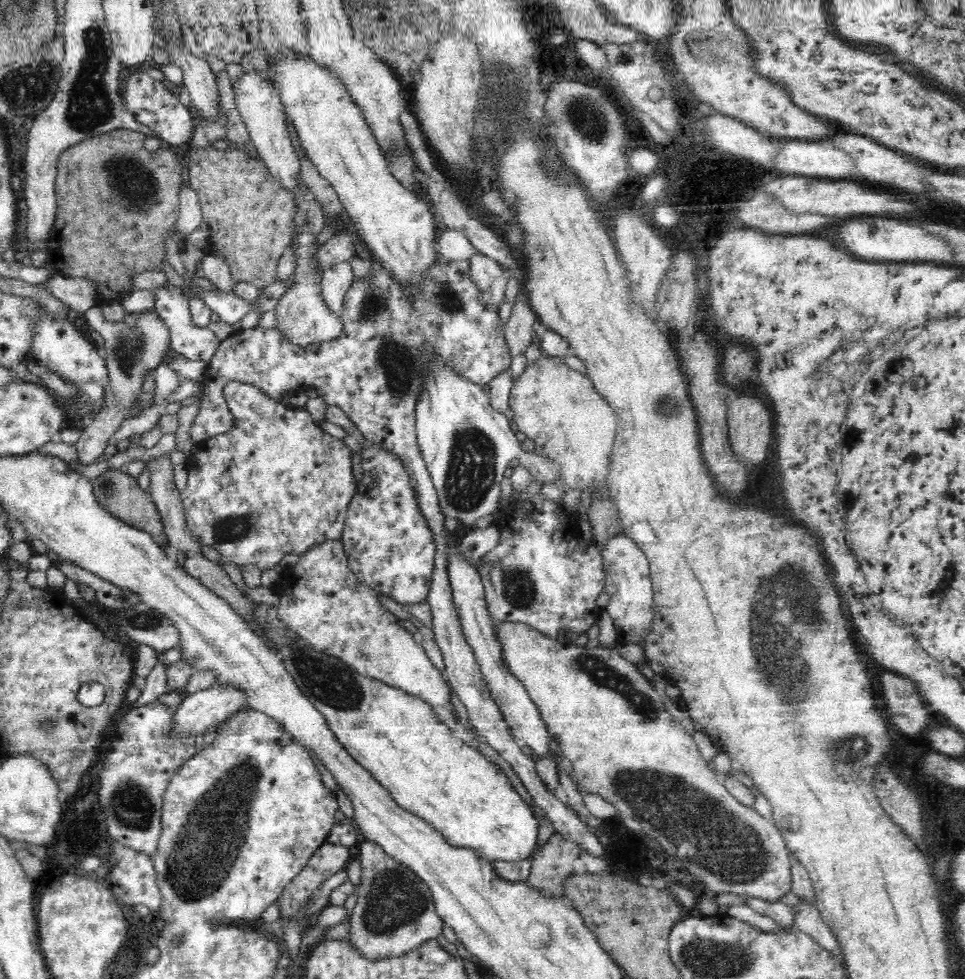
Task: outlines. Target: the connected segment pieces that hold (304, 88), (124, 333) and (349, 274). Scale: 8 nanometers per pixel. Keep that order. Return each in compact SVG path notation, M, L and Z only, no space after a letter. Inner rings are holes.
M294 50L273 54L268 60L268 68L271 68L273 81L279 87L285 114L301 148L316 170L338 193L346 216L353 222L358 236L368 247L373 262L382 261L396 278L412 281L416 274L420 274L436 258L436 238L441 226L432 213L432 206L420 200L415 192L404 187L390 172L389 160L368 125L364 108L352 97L343 78L334 69L320 65L309 54L299 54Z
M100 306L84 312L84 316L87 323L104 338L104 348L101 352L105 357L111 382L107 395L100 401L100 412L93 416L93 423L82 430L75 444L80 464L88 466L104 459L110 436L118 432L118 428L126 420L126 412L142 394L144 378L148 374L154 376L156 368L166 361L166 354L172 349L172 335L155 308L134 314L132 326L126 324L125 321L110 322L110 318L105 320Z
M348 260L331 264L321 274L322 296L328 308L336 315L344 313L344 295L354 278L352 266Z

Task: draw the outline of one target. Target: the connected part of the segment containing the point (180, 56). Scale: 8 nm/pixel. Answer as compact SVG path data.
M172 34L166 38L164 44L165 62L180 66L183 72L183 84L191 98L191 108L203 116L216 118L218 102L221 102L219 91L215 83L215 75L208 61L188 52L178 38Z

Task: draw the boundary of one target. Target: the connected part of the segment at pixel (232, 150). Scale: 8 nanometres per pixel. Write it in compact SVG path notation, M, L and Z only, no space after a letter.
M212 146L190 149L186 160L189 163L188 182L198 191L203 220L210 229L205 253L224 259L235 283L247 282L259 289L270 286L275 282L277 264L293 239L294 218L299 206L292 189L284 187L282 181L274 178L261 157L254 158L238 147L230 146L226 150L216 150Z

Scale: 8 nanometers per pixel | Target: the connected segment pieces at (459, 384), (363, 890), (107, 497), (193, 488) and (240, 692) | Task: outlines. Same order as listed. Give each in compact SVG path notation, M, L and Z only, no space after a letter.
M436 361L428 372L426 390L416 404L415 427L421 456L436 488L440 501L439 506L444 517L456 518L458 525L462 524L468 528L476 527L484 516L492 515L498 510L498 502L502 496L501 482L512 460L519 460L520 465L528 471L530 477L543 486L555 485L563 480L563 469L560 464L534 451L529 454L522 448L522 442L515 435L512 421L508 420L504 413L496 412L491 407L486 389L473 385L459 374L447 370L445 366L440 365L440 361Z
M361 835L358 837L354 856L359 858L362 872L360 872L360 882L354 885L353 889L357 902L349 916L351 928L348 934L351 935L351 942L360 949L363 958L366 956L371 960L380 960L380 958L398 957L412 949L418 949L442 934L445 925L436 912L431 890L414 870L388 855L379 842Z
M108 469L104 474L93 480L94 493L97 501L110 515L122 523L135 527L137 530L147 532L160 545L162 550L168 548L168 535L155 501L146 490L140 488L137 480L132 478L124 469Z
M230 381L223 388L223 397L225 404L233 414L233 425L230 430L211 436L201 441L194 456L187 459L188 484L180 493L182 506L184 506L185 526L188 529L191 538L193 538L200 546L208 546L214 548L222 560L221 566L226 564L234 564L236 568L244 570L246 566L254 566L260 572L264 570L274 570L280 566L282 558L286 554L297 554L304 556L311 550L312 546L322 544L330 540L341 540L343 531L348 519L348 512L352 502L352 498L356 495L358 482L354 478L354 460L352 456L355 454L340 438L330 436L328 432L324 432L320 426L314 424L314 419L306 409L292 408L289 404L282 403L282 400L272 397L271 394L264 393L256 385L246 384L240 381Z
M216 684L188 694L175 714L175 729L179 735L204 736L210 726L216 727L240 710L248 708L246 690L236 684Z

